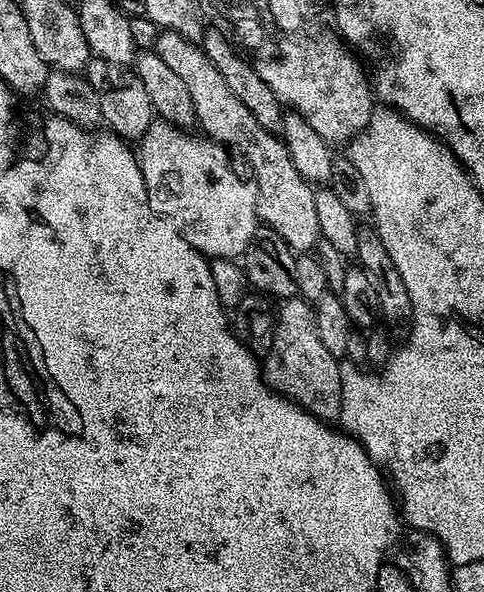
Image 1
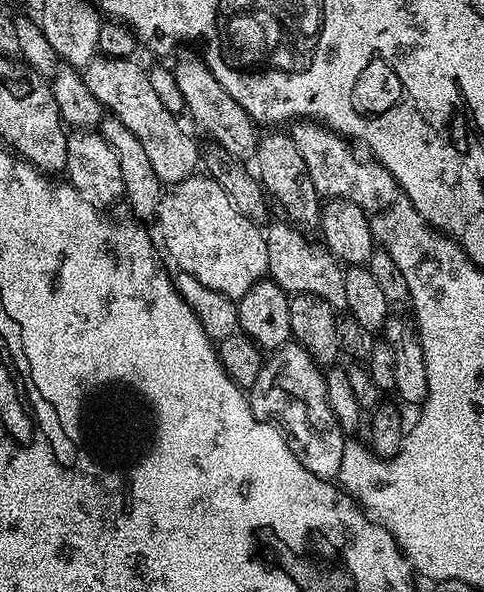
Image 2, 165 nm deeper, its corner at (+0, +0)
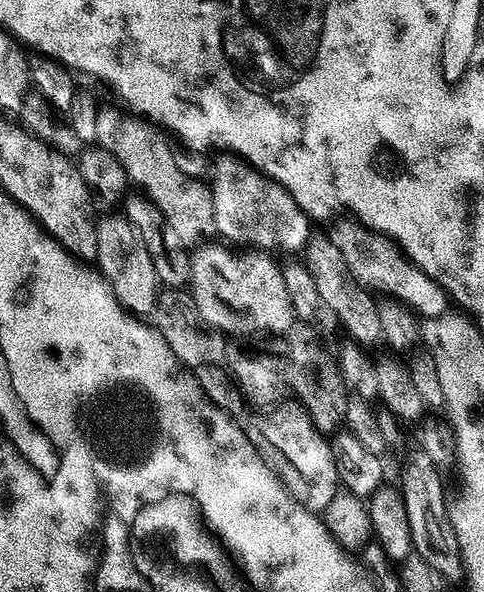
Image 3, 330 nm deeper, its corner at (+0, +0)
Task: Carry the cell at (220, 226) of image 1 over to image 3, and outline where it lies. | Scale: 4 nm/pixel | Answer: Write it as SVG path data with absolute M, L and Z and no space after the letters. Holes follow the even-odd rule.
M204 242L195 249L196 252L192 256L192 265L189 263L186 268L187 275L190 277L190 291L192 300L198 306L198 314L202 314L202 318L211 328L216 328L219 332L223 332L232 338L244 338L240 336L252 336L255 332L268 332L264 334L286 334L292 329L294 323L294 313L292 311L292 303L290 302L290 294L286 290L286 282L282 282L282 272L280 264L277 261L272 261L267 251L264 250L237 250L235 247L229 246L227 243L219 242L220 244L208 244L212 242Z

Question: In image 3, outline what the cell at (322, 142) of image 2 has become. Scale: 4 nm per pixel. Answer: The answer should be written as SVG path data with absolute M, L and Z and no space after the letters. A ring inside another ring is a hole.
M355 218L337 219L330 229L330 235L334 246L338 246L342 259L346 266L350 266L350 274L365 289L384 292L393 300L401 300L407 308L412 309L420 318L440 316L449 311L450 297L434 278L430 278L417 266L410 257L405 254L400 245L391 236L385 236L383 232L376 232L373 228L367 228Z

